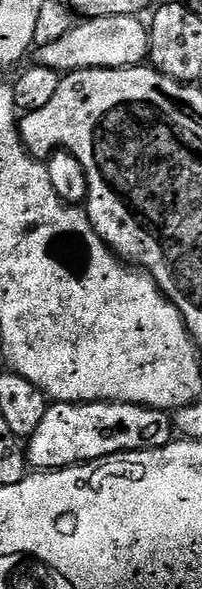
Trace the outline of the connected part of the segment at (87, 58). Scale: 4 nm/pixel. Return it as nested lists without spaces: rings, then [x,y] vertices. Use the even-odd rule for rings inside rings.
[[[137,16],[92,18],[75,24],[62,38],[37,46],[37,64],[65,75],[78,69],[133,69],[150,55],[150,30]]]

